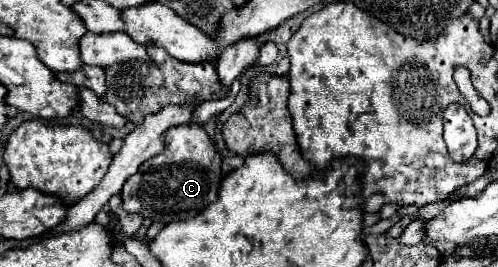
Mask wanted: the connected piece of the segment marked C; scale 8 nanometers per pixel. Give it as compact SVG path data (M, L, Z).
M179 125L165 133L165 149L145 161L139 171L129 177L121 189L123 209L127 213L141 213L143 219L173 223L197 217L207 205L217 201L221 183L221 155L213 149L201 125Z

